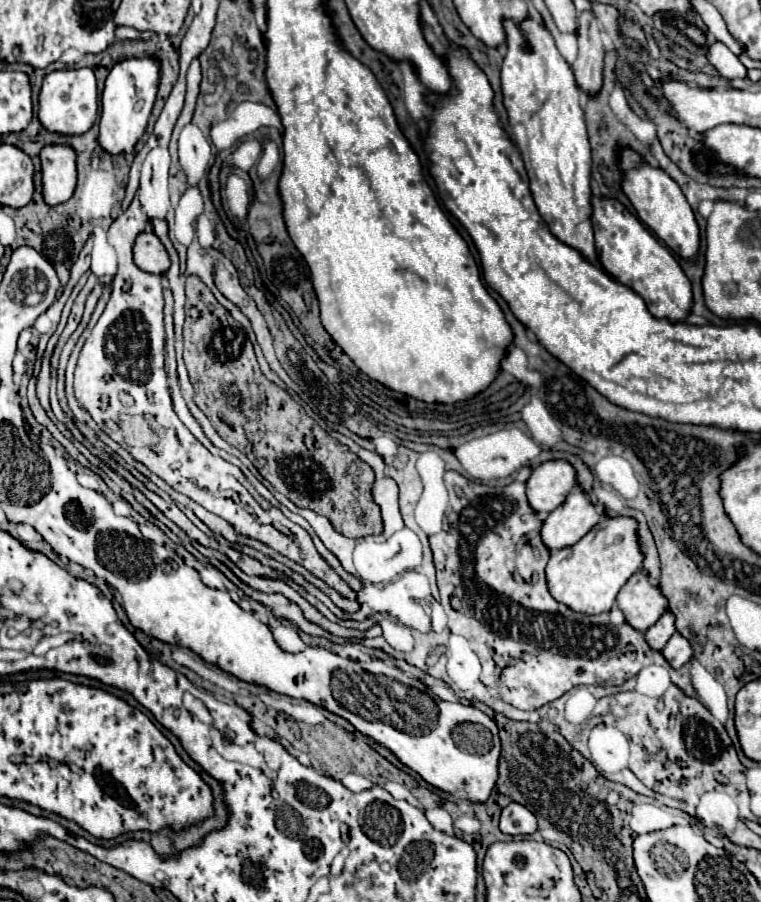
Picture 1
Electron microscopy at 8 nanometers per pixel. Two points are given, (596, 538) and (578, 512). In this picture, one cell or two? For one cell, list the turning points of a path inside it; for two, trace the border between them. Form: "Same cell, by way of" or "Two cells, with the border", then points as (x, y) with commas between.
Two cells, with the border (550, 551), (567, 548), (576, 544), (580, 538), (583, 538), (598, 524), (603, 514)

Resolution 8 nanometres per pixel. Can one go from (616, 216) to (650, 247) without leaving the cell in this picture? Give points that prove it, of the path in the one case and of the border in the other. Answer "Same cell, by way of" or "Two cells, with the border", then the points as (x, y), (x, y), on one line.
Same cell, by way of (633, 230)

